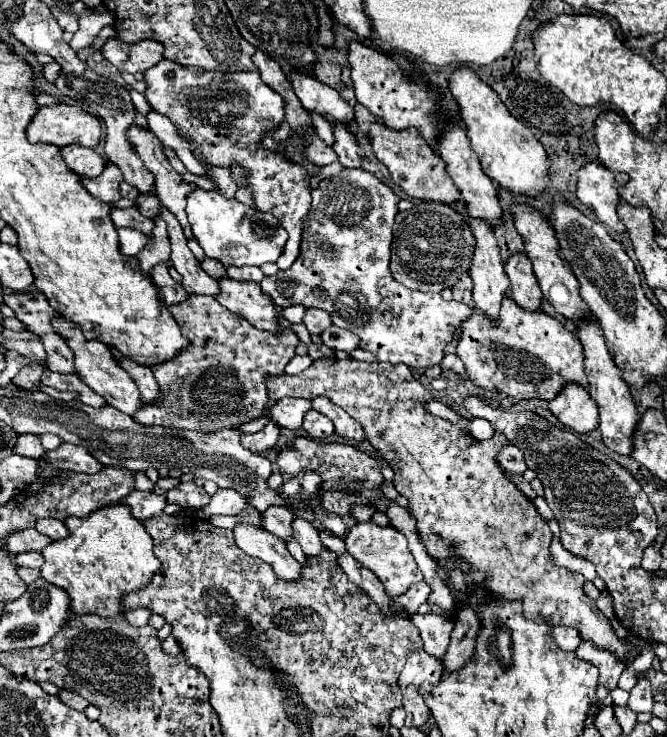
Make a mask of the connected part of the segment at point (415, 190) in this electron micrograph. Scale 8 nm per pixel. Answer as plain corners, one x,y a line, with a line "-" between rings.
375,122
367,138
373,146
373,154
377,156
377,160
389,168
393,182
399,188
403,188
407,196
445,202
445,204
461,200
457,186
451,182
451,176
445,170
445,162
439,158
437,152
433,152
433,148
415,130
391,130
383,122

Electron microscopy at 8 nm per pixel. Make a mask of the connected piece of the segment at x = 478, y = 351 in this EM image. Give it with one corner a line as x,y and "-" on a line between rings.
509,296
503,298
497,320
489,320
481,310
473,308
471,318
461,326
457,356
463,360
467,376
475,386
503,392
515,400
553,400
567,382
587,386
583,346
573,330
541,310
523,310

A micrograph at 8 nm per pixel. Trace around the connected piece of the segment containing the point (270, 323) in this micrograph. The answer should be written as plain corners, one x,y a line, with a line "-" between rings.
219,278
219,294
215,300
227,310
243,316
259,330
279,330
275,304
261,292
257,282
235,282
233,278

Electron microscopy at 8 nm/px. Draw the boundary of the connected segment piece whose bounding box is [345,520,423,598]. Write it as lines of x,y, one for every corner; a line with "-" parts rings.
371,520
357,522
345,536
345,544
347,544
347,552
355,560
359,560
361,566
367,566
383,582
383,586
391,598
407,592
411,584
423,580
423,574
421,574
419,566
415,564
413,554
407,548
407,538
401,532
397,532
393,526
381,528

